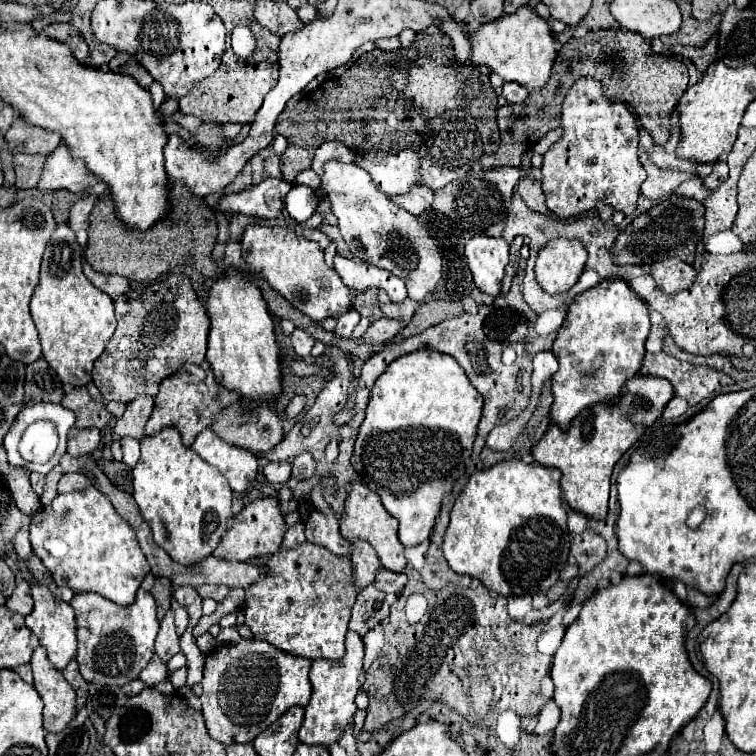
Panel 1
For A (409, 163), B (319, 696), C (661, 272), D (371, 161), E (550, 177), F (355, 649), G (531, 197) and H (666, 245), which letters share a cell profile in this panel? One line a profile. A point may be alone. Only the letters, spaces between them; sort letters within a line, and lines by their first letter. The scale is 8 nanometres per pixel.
A D
B F
C
E
G
H

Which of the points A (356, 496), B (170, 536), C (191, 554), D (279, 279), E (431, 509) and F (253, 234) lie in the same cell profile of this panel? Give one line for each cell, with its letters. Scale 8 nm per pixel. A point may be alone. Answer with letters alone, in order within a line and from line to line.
A
B C
D F
E

